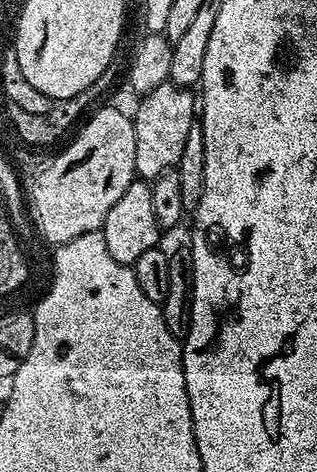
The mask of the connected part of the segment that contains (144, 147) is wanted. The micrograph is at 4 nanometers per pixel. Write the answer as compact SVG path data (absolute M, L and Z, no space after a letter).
M167 80L151 92L144 94L137 105L137 110L132 110L133 126L135 127L135 167L137 177L150 183L168 169L176 169L179 159L183 155L183 147L187 147L187 135L191 135L191 127L195 123L195 114L199 105L188 88L173 84Z

